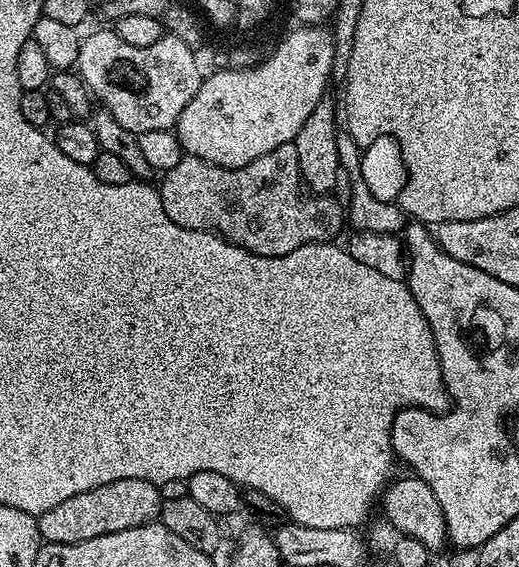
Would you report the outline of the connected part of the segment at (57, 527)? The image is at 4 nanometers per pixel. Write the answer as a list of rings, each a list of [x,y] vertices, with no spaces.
[[[112,480],[112,484],[88,488],[88,492],[80,492],[80,496],[72,496],[64,500],[64,504],[56,504],[56,508],[48,508],[48,512],[37,515],[38,531],[43,543],[54,542],[55,547],[60,547],[146,526],[161,515],[164,501],[162,493],[160,487],[148,480]]]

